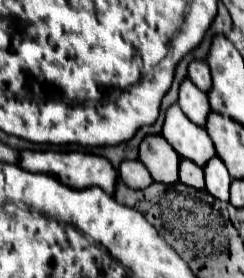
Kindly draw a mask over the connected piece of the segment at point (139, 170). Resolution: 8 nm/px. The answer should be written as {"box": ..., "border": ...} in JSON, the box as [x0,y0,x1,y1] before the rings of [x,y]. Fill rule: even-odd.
{"box":[119,160,153,190],"border":[[[123,160],[119,166],[119,176],[129,188],[135,190],[143,190],[153,182],[149,170],[139,160]]]}

